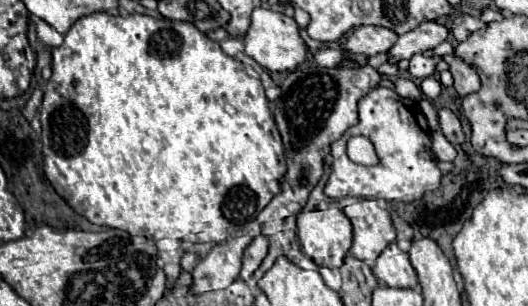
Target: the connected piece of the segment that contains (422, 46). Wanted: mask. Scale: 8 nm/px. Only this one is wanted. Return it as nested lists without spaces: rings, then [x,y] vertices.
[[[435,20],[423,22],[415,30],[399,36],[397,44],[389,50],[391,62],[403,60],[403,58],[409,60],[413,54],[433,50],[435,46],[439,46],[441,42],[445,42],[447,36],[449,36],[449,28],[445,24],[439,24]]]

